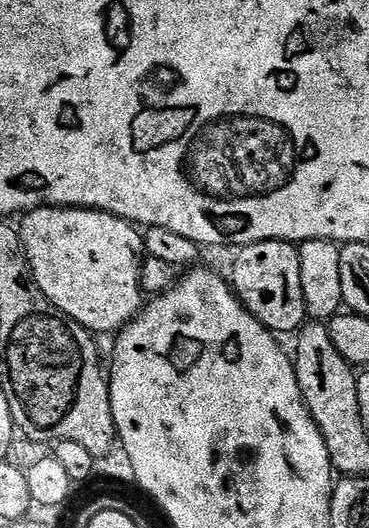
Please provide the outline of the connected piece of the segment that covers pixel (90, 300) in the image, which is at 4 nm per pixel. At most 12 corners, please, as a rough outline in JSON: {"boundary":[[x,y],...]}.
{"boundary":[[33,209],[32,278],[93,335],[136,318],[141,244],[101,209]]}

